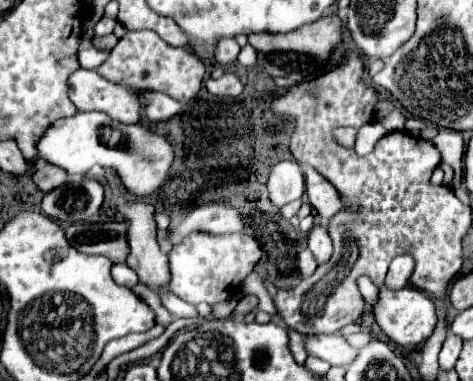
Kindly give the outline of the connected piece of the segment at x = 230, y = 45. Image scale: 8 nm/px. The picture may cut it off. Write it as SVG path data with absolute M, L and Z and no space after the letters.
M220 39L214 59L216 59L220 65L230 65L230 63L236 61L238 51L240 51L240 47L238 47L236 39Z

